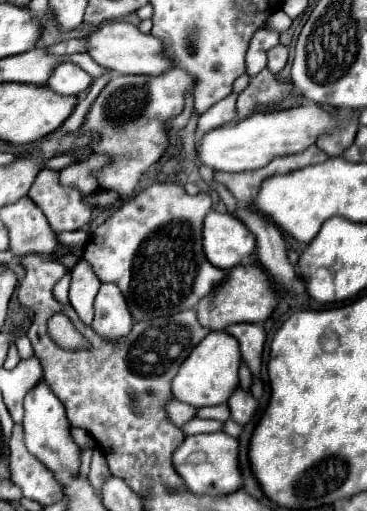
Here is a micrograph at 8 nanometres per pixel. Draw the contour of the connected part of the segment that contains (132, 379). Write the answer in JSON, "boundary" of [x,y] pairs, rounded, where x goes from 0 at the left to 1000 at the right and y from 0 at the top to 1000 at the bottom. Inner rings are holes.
{"boundary":[[[74,495],[52,519],[68,526],[68,542],[52,554],[46,581],[95,613],[74,659],[123,722],[117,742],[172,789],[188,828],[248,847],[292,898],[297,922],[330,933],[373,969],[390,969],[417,945],[455,953],[499,949],[471,922],[466,890],[504,851],[450,816],[444,789],[466,781],[466,746],[488,714],[575,652],[537,632],[537,609],[515,605],[466,620],[373,628],[346,659],[286,667],[243,636],[221,632],[193,597],[166,597],[144,581],[150,554],[183,534],[166,511],[128,507],[112,495]],[[155,609],[172,609],[259,679],[237,687],[177,687],[155,679],[128,656],[128,624]]]}

